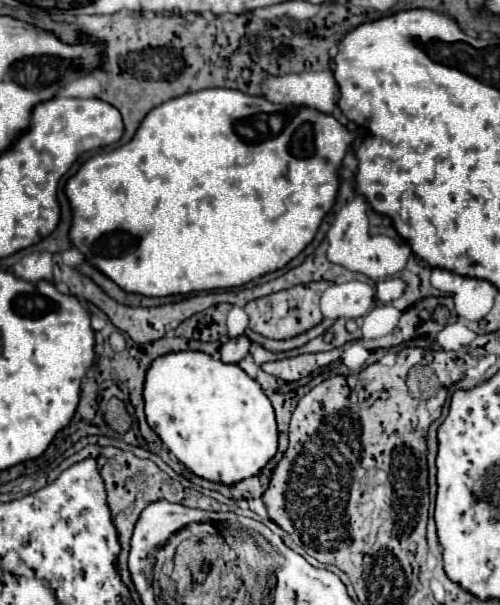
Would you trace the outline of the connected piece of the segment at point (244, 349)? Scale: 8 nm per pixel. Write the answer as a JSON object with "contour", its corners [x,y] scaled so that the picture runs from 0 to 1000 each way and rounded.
{"contour":[[[480,554],[472,560],[456,560],[440,574],[440,593],[448,600],[476,600],[480,593],[488,593],[496,587],[496,577],[500,577],[500,560],[492,554]]]}

